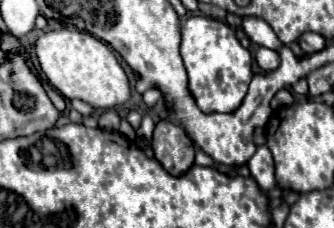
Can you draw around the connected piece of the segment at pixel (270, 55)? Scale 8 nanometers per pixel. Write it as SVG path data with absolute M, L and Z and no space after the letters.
M260 46L254 56L256 56L258 66L262 70L266 70L266 72L268 70L276 70L278 64L280 64L280 54L276 50L272 50L272 48L266 48L266 46Z

